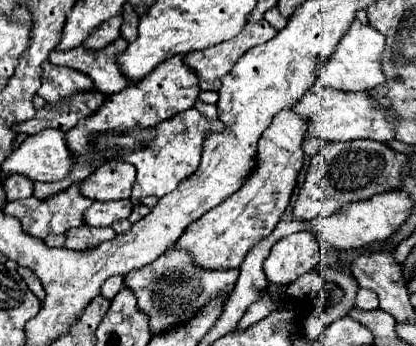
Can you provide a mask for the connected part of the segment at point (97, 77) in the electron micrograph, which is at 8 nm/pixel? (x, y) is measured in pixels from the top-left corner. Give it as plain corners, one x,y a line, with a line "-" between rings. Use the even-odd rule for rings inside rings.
117,38
103,50
89,50
85,46
79,46
75,50
67,50
67,52
53,50
49,60
53,64
61,64
61,66
89,74
93,78
97,90
101,90
103,94
115,94
115,92
123,90
125,86
133,84
133,80
123,76
119,64
117,64
117,56
121,52
125,52
125,48
127,48
127,40

